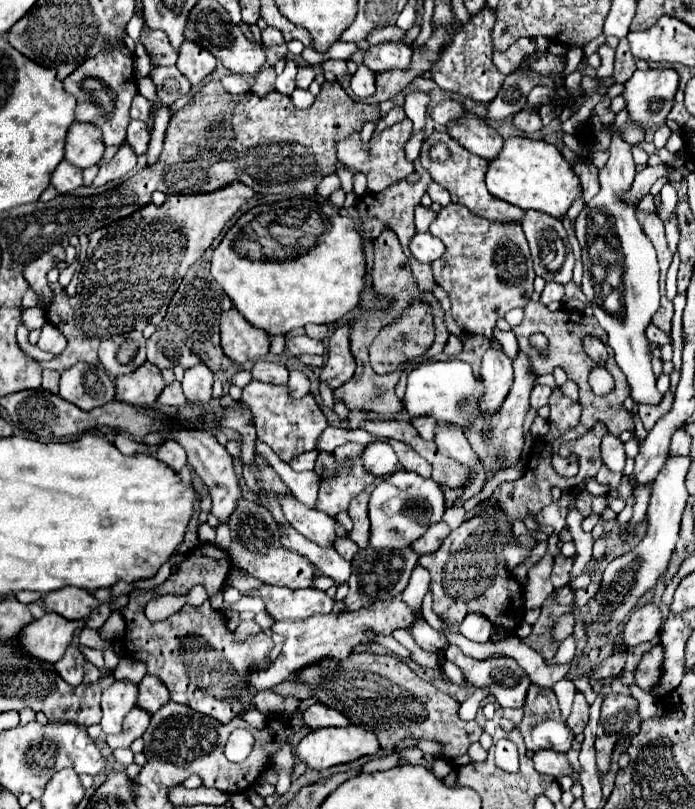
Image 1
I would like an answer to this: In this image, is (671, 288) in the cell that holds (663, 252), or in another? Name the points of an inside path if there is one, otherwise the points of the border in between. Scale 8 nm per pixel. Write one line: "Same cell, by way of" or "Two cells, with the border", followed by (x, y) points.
Two cells, with the border (665, 290), (666, 275), (669, 266), (672, 262), (672, 253)

